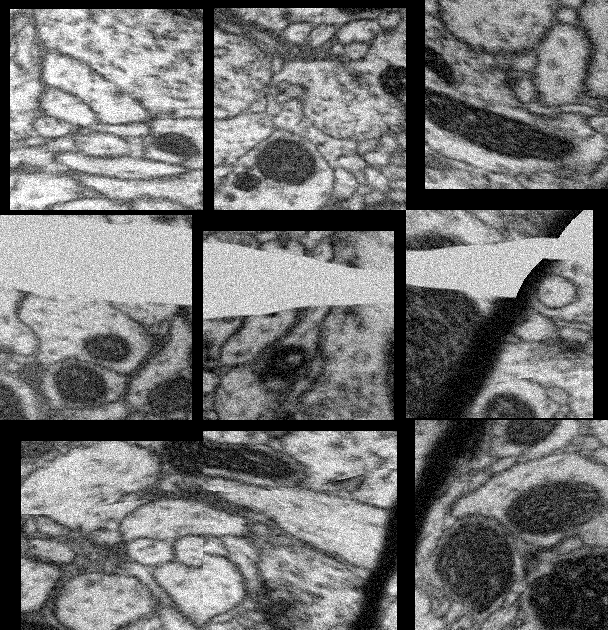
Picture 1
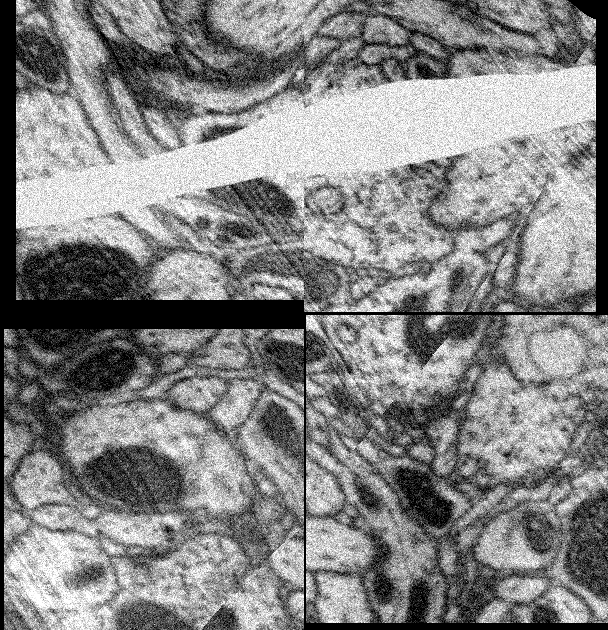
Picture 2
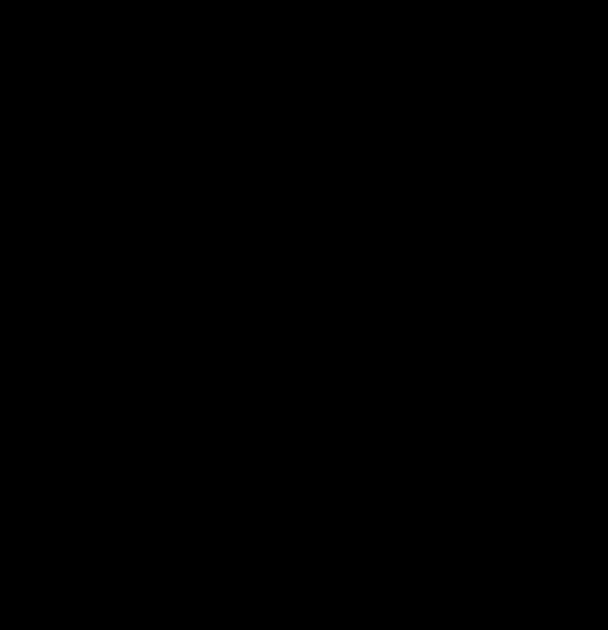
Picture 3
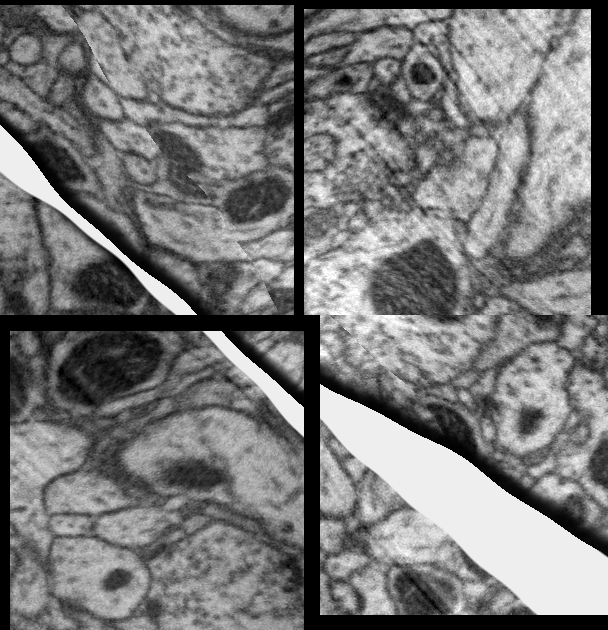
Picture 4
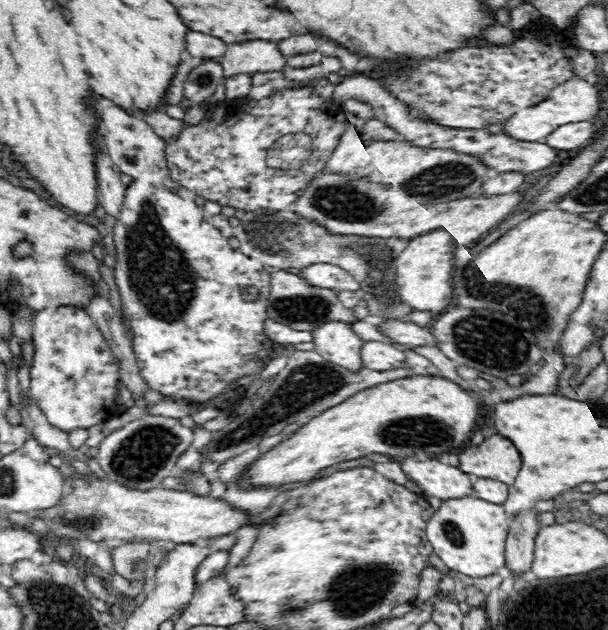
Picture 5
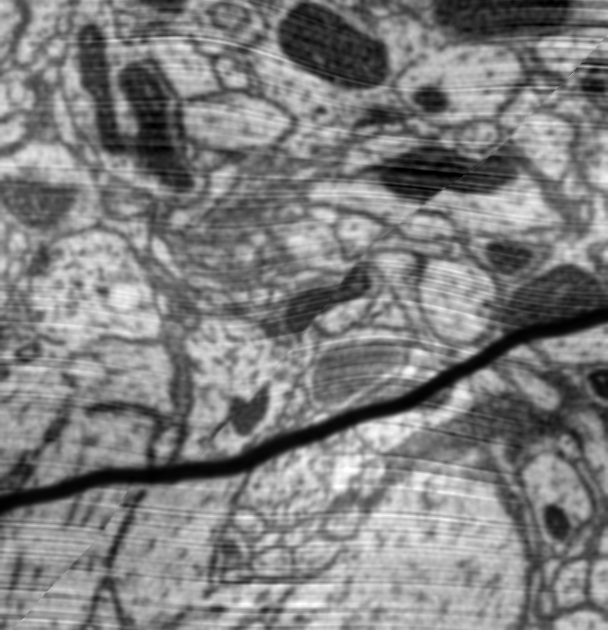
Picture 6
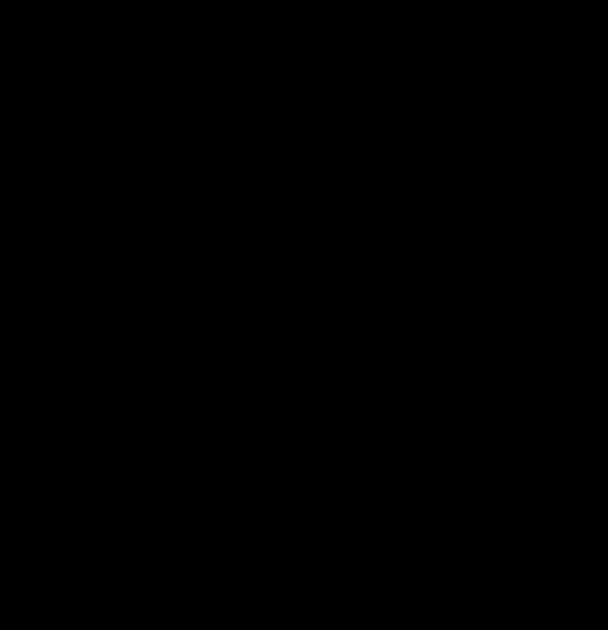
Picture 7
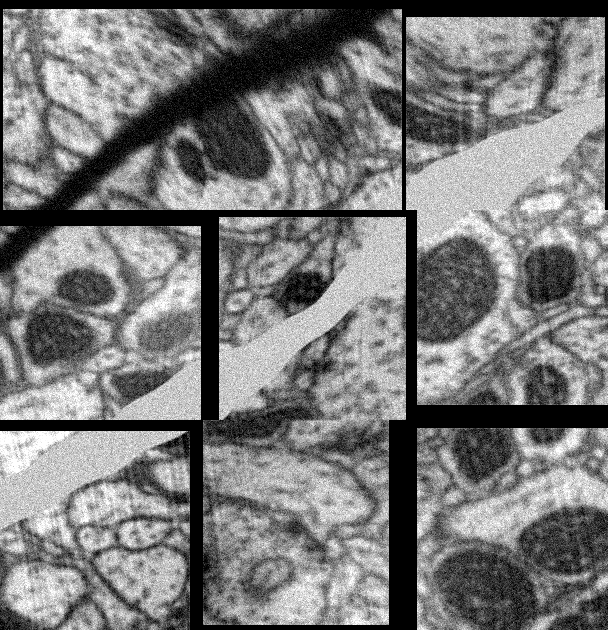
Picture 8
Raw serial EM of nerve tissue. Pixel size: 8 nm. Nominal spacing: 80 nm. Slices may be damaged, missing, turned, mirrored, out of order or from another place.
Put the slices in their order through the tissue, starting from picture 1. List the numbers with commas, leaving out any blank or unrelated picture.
1, 8, 4, 5, 2, 6

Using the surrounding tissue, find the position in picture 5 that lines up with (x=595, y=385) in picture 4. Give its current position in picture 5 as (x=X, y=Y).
(x=13, y=348)

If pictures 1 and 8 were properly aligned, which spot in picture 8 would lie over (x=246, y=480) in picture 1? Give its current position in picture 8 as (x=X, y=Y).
(x=240, y=442)

